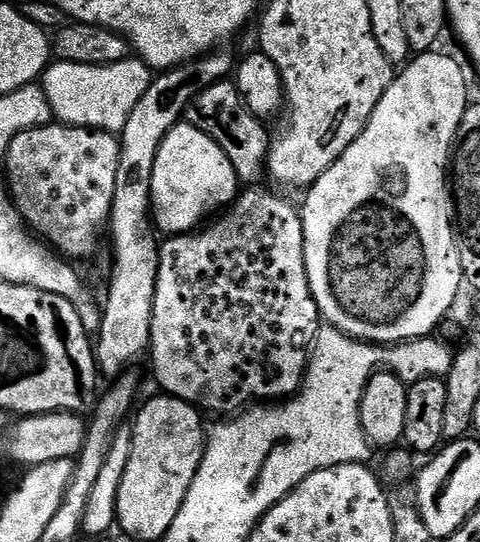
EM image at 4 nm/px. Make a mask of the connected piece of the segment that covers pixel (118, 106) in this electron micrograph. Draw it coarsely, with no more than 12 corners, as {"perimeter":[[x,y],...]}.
{"perimeter":[[134,56],[54,60],[40,85],[59,123],[121,132],[148,92]]}

